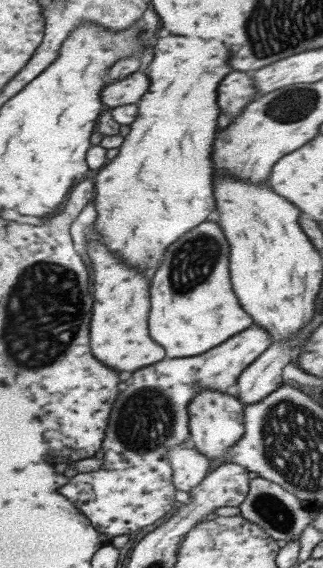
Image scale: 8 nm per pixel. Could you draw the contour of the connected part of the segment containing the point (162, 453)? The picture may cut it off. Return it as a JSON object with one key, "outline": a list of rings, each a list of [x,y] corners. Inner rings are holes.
{"outline":[[[252,324],[204,354],[170,358],[136,370],[124,382],[124,390],[120,390],[110,408],[100,448],[104,452],[100,468],[76,474],[60,488],[60,494],[74,502],[78,512],[88,518],[94,530],[106,534],[108,538],[130,536],[136,530],[162,520],[172,512],[176,494],[168,452],[176,446],[182,448],[190,438],[188,404],[200,392],[232,392],[242,370],[246,370],[246,366],[270,348],[270,344],[272,340],[268,332]],[[152,390],[160,396],[152,396]]]}

